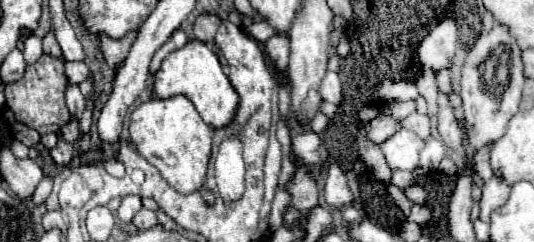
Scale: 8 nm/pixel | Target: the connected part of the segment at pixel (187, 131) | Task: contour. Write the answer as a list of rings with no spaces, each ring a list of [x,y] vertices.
[[[171,96],[143,102],[131,114],[129,134],[137,152],[147,158],[177,192],[191,194],[203,186],[211,156],[213,128],[201,120],[189,98]]]

